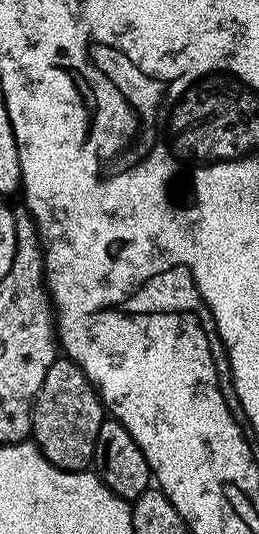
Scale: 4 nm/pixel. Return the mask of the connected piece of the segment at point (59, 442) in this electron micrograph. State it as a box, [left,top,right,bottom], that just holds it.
[30,359,103,472]

